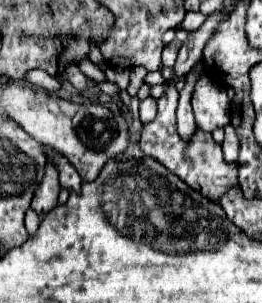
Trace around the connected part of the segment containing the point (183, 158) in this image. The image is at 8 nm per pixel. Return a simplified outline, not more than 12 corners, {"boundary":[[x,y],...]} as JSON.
{"boundary":[[170,84],[140,148],[212,202],[240,186],[212,134],[180,138]]}

